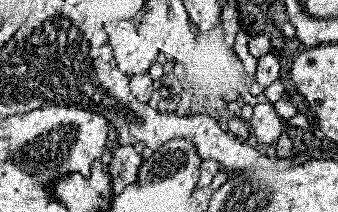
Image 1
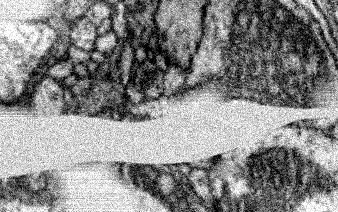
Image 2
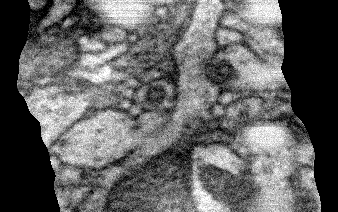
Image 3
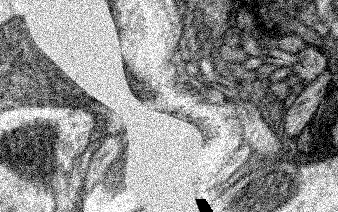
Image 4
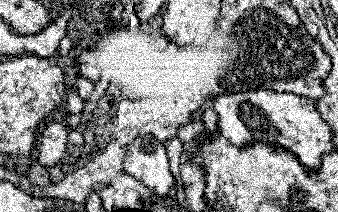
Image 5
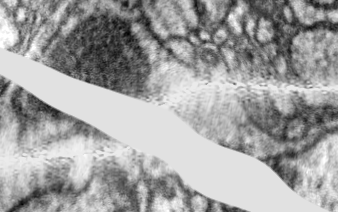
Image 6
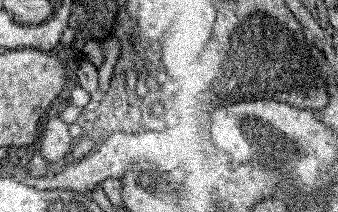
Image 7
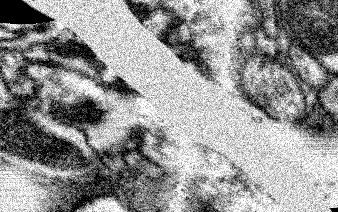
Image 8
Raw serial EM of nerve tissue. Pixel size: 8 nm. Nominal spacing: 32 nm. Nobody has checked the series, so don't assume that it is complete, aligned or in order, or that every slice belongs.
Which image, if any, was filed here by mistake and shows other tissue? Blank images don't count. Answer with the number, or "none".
8

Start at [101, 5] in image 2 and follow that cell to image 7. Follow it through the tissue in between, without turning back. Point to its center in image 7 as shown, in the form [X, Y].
[92, 51]

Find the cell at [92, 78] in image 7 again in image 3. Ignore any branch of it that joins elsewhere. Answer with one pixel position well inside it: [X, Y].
[110, 34]

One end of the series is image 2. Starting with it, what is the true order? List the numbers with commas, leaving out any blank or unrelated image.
2, 4, 1, 7, 3, 5, 6

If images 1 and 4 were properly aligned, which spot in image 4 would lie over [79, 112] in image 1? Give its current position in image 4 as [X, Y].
[56, 108]

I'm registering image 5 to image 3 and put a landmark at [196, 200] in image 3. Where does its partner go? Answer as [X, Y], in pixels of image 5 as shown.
[270, 95]

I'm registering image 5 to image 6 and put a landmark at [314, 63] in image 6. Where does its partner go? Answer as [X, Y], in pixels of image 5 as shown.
[38, 93]

